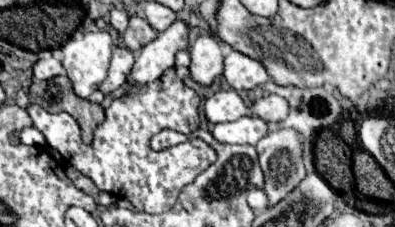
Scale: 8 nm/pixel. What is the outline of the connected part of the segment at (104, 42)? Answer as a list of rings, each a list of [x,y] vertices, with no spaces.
[[[107,31],[77,33],[61,47],[63,67],[77,97],[87,99],[107,77],[111,47],[113,41]]]

